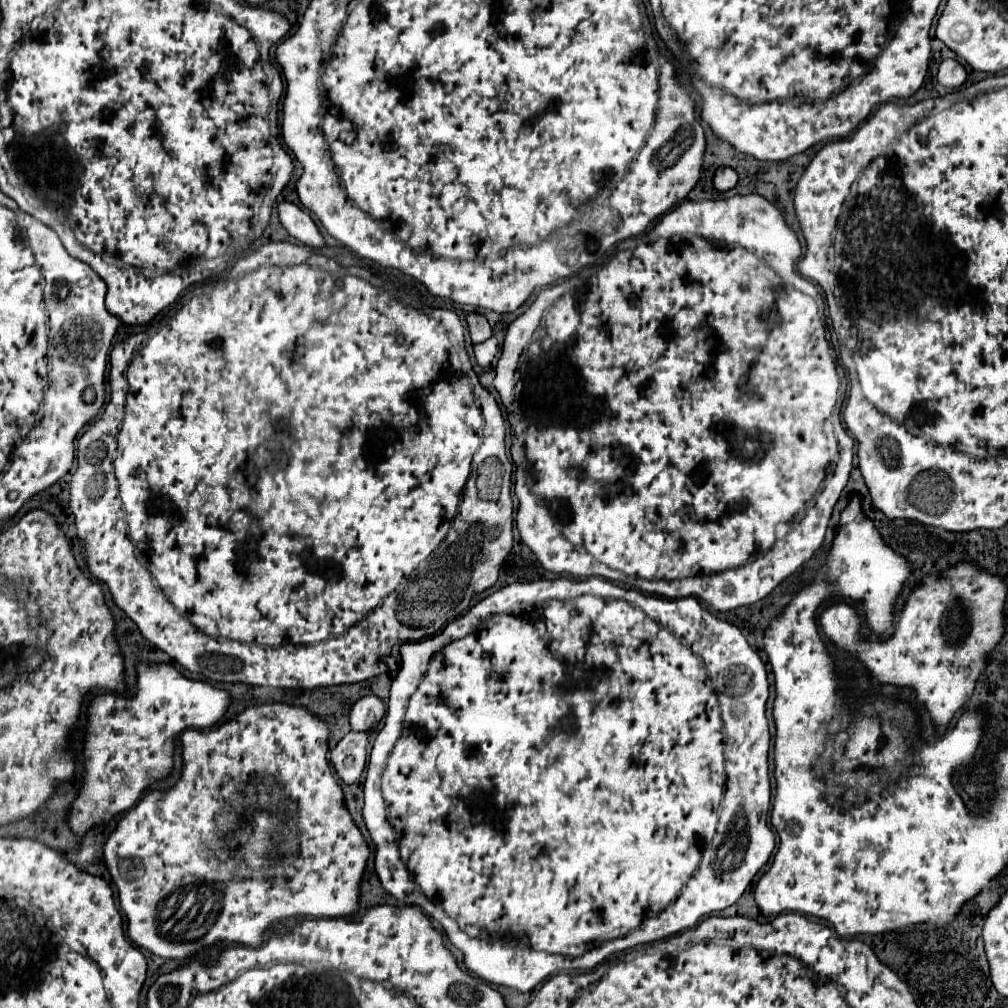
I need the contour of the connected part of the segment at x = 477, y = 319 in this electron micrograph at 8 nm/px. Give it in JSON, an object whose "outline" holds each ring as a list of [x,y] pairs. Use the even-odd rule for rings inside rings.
{"outline":[[[471,312],[467,314],[467,326],[469,326],[469,334],[471,334],[471,340],[477,344],[477,342],[483,342],[487,338],[491,338],[491,326],[487,322],[487,318],[483,314],[477,314],[477,312]]]}

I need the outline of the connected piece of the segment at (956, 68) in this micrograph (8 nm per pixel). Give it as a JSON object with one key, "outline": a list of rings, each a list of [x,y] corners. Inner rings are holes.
{"outline":[[[949,58],[949,60],[943,60],[943,62],[939,64],[937,80],[939,80],[943,86],[947,86],[947,88],[959,88],[959,86],[967,80],[967,72],[965,72],[965,68],[963,68],[957,60]]]}

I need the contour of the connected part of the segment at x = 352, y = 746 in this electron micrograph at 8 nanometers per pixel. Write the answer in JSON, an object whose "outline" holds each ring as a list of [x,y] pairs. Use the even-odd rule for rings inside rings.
{"outline":[[[349,732],[331,750],[331,762],[339,778],[347,784],[353,784],[359,780],[365,760],[367,760],[367,734],[365,732]]]}

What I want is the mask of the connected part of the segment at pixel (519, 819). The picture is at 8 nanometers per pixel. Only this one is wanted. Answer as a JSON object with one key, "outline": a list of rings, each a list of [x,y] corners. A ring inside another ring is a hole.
{"outline":[[[557,577],[555,579],[541,579],[534,580],[529,582],[514,582],[508,586],[505,586],[493,594],[489,594],[487,598],[483,598],[481,602],[477,602],[465,616],[461,616],[461,618],[457,618],[457,620],[453,620],[441,634],[437,634],[437,636],[433,636],[433,638],[427,638],[427,640],[421,640],[421,642],[405,642],[403,646],[401,646],[401,660],[403,660],[403,664],[401,664],[401,670],[399,670],[399,674],[395,676],[395,680],[393,680],[393,686],[391,686],[391,694],[389,694],[389,708],[387,708],[387,716],[385,716],[385,724],[383,724],[383,728],[381,728],[381,732],[377,734],[377,738],[375,738],[375,744],[373,744],[373,750],[371,750],[371,756],[369,756],[369,766],[367,766],[367,778],[365,778],[365,806],[363,806],[363,818],[365,818],[365,824],[367,824],[367,830],[369,830],[369,834],[371,834],[371,840],[373,840],[373,844],[375,844],[375,870],[377,870],[377,876],[379,876],[379,880],[381,880],[381,884],[383,884],[383,888],[395,898],[395,900],[399,900],[399,902],[407,902],[407,904],[417,904],[427,916],[431,916],[433,920],[437,920],[441,926],[443,926],[443,930],[445,930],[445,934],[447,934],[447,938],[451,940],[451,944],[455,946],[455,948],[459,948],[461,952],[463,952],[463,964],[465,964],[465,968],[469,970],[469,972],[473,972],[475,976],[479,976],[481,980],[485,980],[485,982],[491,982],[491,984],[497,984],[497,986],[507,986],[507,988],[515,988],[515,990],[519,990],[519,992],[531,992],[539,982],[543,982],[547,976],[551,976],[551,974],[555,974],[555,972],[565,972],[565,970],[591,970],[591,968],[595,968],[598,964],[602,964],[603,961],[607,960],[610,956],[616,953],[620,953],[625,951],[625,949],[635,947],[640,944],[649,944],[655,942],[655,940],[661,940],[661,938],[667,938],[667,936],[671,936],[671,934],[677,934],[677,932],[683,932],[683,930],[687,930],[687,928],[693,928],[695,926],[695,922],[699,922],[699,918],[701,916],[705,916],[705,914],[711,914],[711,912],[719,912],[719,910],[725,910],[727,906],[731,906],[731,904],[735,904],[739,898],[741,898],[741,894],[745,892],[745,888],[751,884],[751,880],[753,880],[753,876],[767,864],[767,860],[769,860],[769,856],[771,856],[771,852],[773,852],[773,848],[775,848],[775,836],[773,836],[773,830],[767,826],[767,814],[769,814],[769,804],[771,804],[771,782],[769,782],[769,762],[767,762],[767,752],[769,752],[769,744],[771,744],[771,736],[769,736],[769,728],[767,728],[767,716],[765,716],[765,702],[767,702],[767,672],[765,672],[765,666],[763,666],[763,662],[759,660],[759,656],[749,648],[749,644],[747,644],[747,640],[745,640],[745,636],[741,634],[741,630],[737,628],[737,626],[733,626],[733,624],[729,624],[729,622],[723,622],[723,620],[717,620],[717,618],[713,618],[713,614],[709,614],[699,602],[697,602],[696,598],[693,597],[685,597],[679,599],[665,599],[665,598],[657,598],[657,596],[651,596],[651,594],[643,594],[643,592],[637,592],[637,590],[627,590],[627,588],[621,588],[621,586],[617,586],[617,584],[613,584],[613,582],[607,582],[607,580],[601,580],[601,578],[587,578],[587,580],[573,580],[573,578],[569,577]],[[497,794],[505,794],[505,808],[499,808],[499,804],[497,804],[497,800],[495,800],[495,796]],[[467,926],[475,926],[477,930],[479,930],[479,938],[481,938],[481,934],[483,934],[483,938],[487,938],[487,940],[479,940],[479,938],[471,938],[471,936],[467,936],[461,928],[467,928]],[[489,940],[497,940],[497,942],[507,942],[507,944],[525,944],[525,948],[521,950],[521,948],[511,948],[511,946],[503,946],[503,944],[497,944],[497,942],[489,942]]]}

